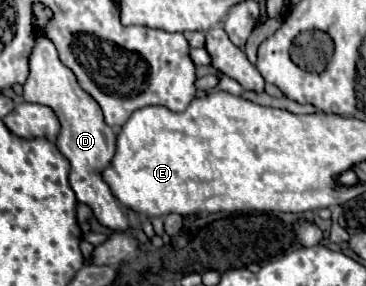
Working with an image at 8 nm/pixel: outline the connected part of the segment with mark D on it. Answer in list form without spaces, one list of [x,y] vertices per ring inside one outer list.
[[[39,35],[35,41],[35,51],[31,53],[29,77],[27,83],[23,85],[23,97],[27,103],[45,105],[53,109],[53,113],[57,115],[61,131],[57,135],[55,145],[71,163],[69,183],[77,195],[77,201],[91,207],[99,225],[109,227],[113,231],[129,231],[131,227],[129,217],[123,213],[119,201],[111,193],[111,187],[103,181],[101,175],[115,155],[115,133],[109,125],[105,125],[101,107],[95,103],[95,99],[91,99],[91,95],[87,95],[75,83],[75,75],[71,75],[71,71],[63,67],[63,63],[57,57],[55,45],[47,37]]]

